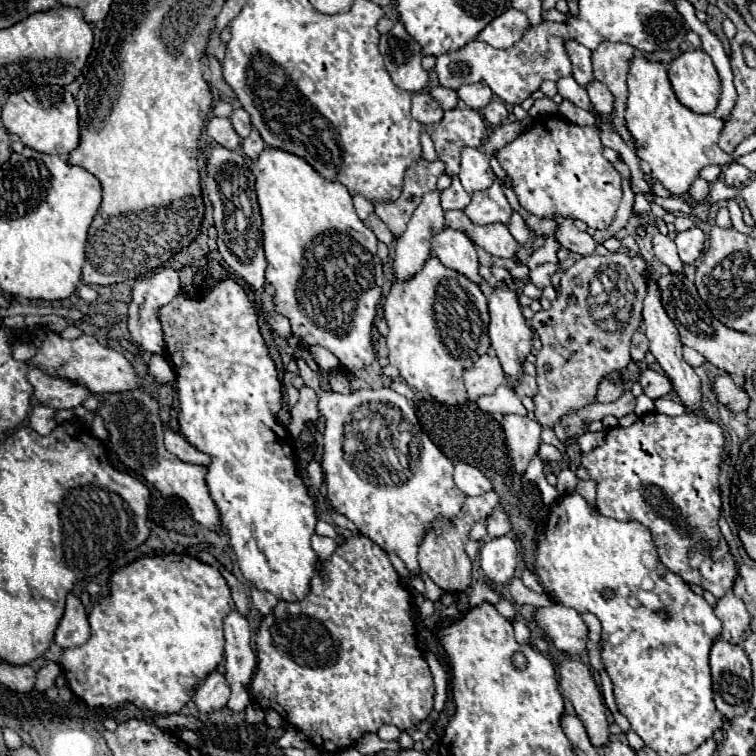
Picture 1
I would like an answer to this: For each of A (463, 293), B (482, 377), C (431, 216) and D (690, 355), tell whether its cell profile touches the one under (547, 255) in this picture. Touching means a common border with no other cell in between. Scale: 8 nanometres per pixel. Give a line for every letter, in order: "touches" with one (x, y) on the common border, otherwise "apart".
A: apart
B: apart
C: apart
D: apart

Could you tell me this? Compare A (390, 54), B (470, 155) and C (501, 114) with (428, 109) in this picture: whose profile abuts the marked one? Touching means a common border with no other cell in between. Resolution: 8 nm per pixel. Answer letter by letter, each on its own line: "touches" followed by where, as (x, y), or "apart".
A: touches (418, 91)
B: apart
C: apart

